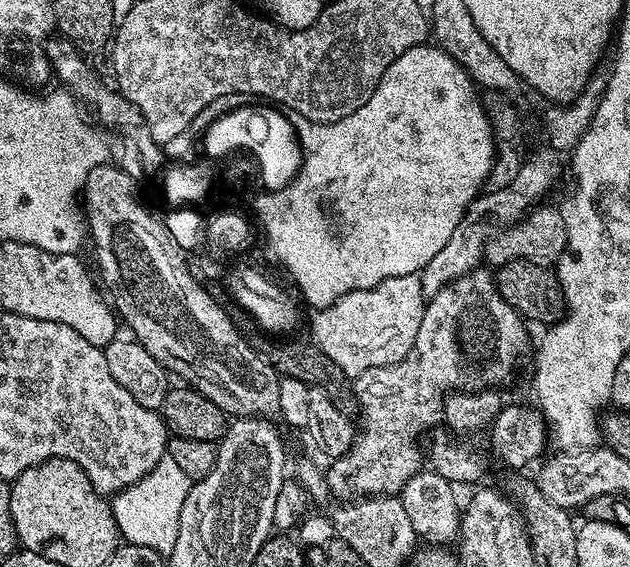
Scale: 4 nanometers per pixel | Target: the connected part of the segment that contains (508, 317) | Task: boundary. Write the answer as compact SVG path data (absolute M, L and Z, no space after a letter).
M486 269L471 270L430 297L423 307L425 328L420 330L413 348L409 348L400 362L385 368L369 368L354 379L355 398L363 413L363 430L361 426L346 455L334 459L325 470L326 489L329 494L331 492L339 498L338 501L392 497L402 493L408 480L423 468L425 456L417 442L423 430L430 431L443 422L443 402L447 395L466 390L474 392L499 388L502 382L510 380L515 370L515 361L527 346L528 323L501 296L495 286L495 274Z

